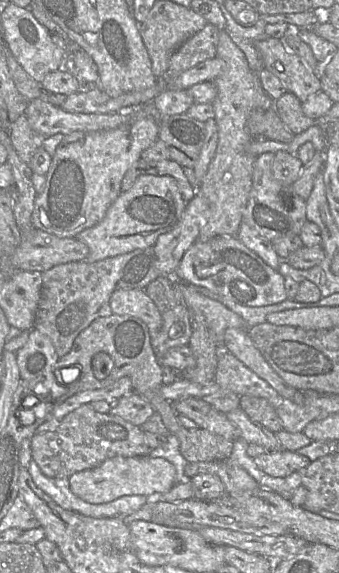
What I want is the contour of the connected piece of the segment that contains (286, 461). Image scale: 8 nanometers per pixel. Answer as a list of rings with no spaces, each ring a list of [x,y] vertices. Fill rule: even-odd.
[[[294,451],[266,452],[253,458],[257,467],[272,477],[286,477],[306,467],[311,461]]]

